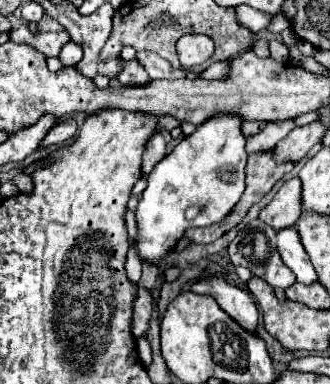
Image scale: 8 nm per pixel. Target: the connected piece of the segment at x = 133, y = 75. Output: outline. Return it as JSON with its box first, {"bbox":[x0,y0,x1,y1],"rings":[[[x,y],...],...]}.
{"bbox":[117,59,149,85],"rings":[[[119,59],[121,61],[121,73],[117,75],[121,85],[141,85],[149,81],[149,75],[145,69],[137,63],[137,59]]]}

